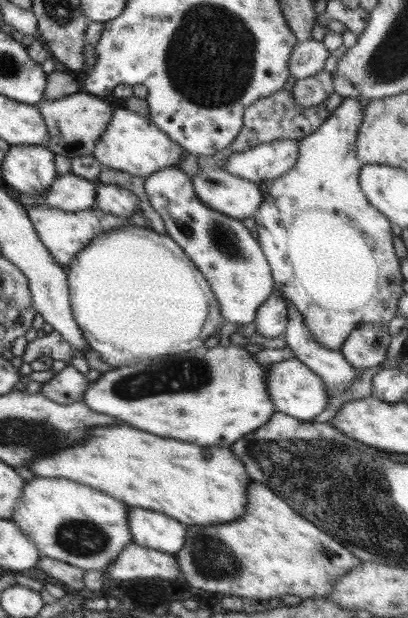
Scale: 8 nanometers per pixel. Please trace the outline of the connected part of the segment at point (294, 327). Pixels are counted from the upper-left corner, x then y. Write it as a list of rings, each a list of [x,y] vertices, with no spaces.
[[[286,299],[285,301],[287,302],[288,309],[288,325],[285,328],[284,340],[287,342],[287,346],[291,348],[291,351],[300,362],[309,366],[320,376],[326,383],[328,390],[332,389],[338,391],[336,394],[340,394],[343,387],[351,386],[350,381],[355,378],[360,369],[353,367],[339,351],[323,347],[319,342],[316,342],[310,329],[304,325],[303,317],[298,312],[299,310],[293,306],[290,299]]]

